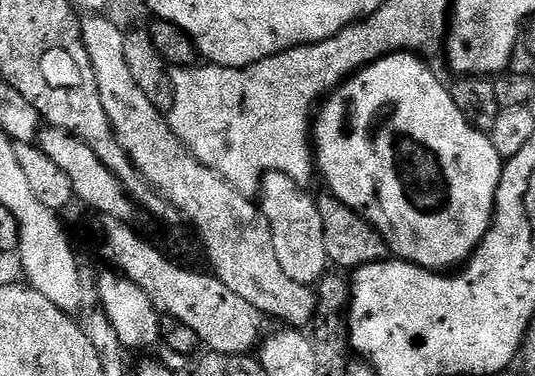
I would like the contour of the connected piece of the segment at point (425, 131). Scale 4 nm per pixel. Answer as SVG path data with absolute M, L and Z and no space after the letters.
M412 52L404 54L388 54L386 58L375 60L370 66L365 66L349 78L346 78L336 90L332 91L320 103L315 117L311 122L311 138L315 143L315 166L325 177L329 185L328 193L338 198L348 210L360 214L378 230L389 245L390 251L398 259L414 262L424 270L434 272L449 272L469 261L471 255L477 251L479 243L485 239L489 225L493 223L493 207L497 203L497 189L501 179L503 160L499 152L495 152L492 137L486 131L477 130L469 122L459 108L455 108L455 100L448 85L444 86L433 75L429 66L424 66L422 59Z

